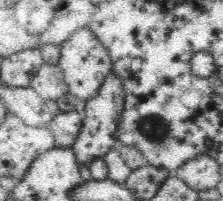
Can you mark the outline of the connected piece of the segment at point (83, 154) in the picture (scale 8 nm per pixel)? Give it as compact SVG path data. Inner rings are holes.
M110 69L100 85L96 97L80 106L83 115L82 126L78 140L75 141L72 149L83 170L87 170L94 158L103 157L112 148L118 146L116 130L118 130L118 120L122 115L124 106L125 90L124 85L122 85L122 77L116 75L114 70Z

